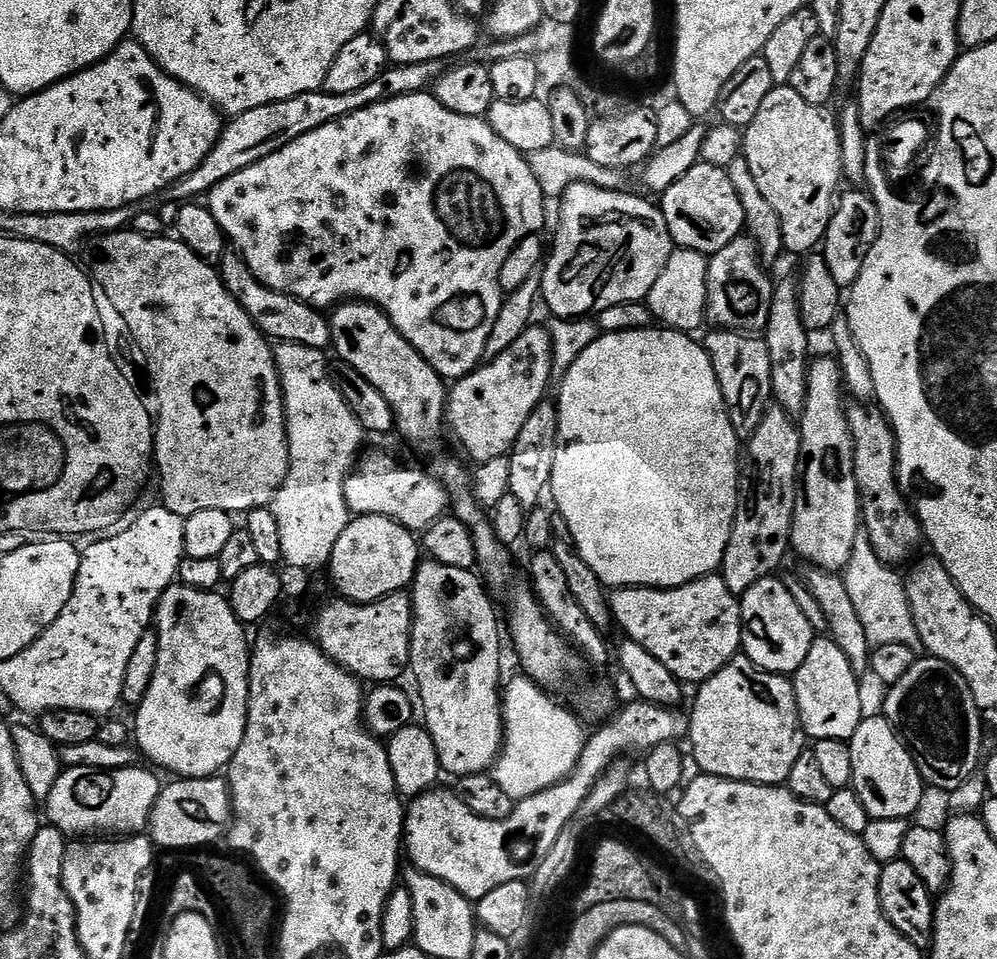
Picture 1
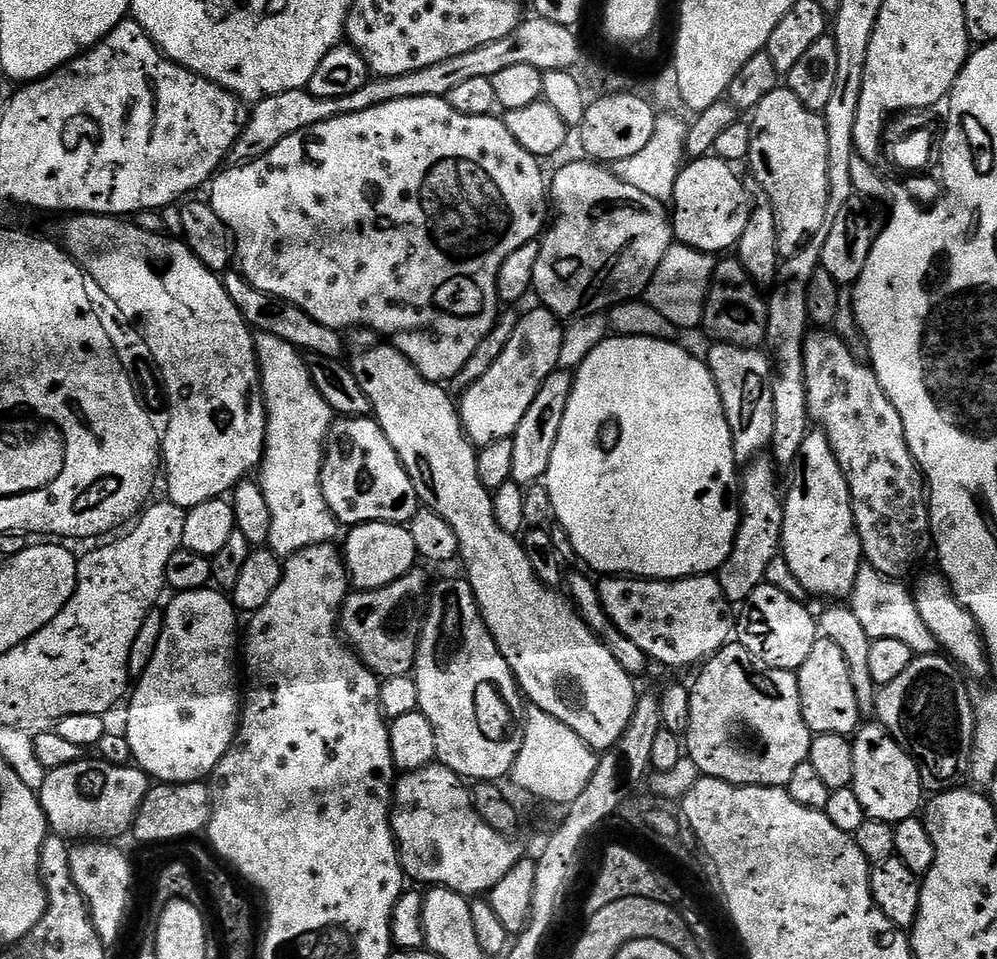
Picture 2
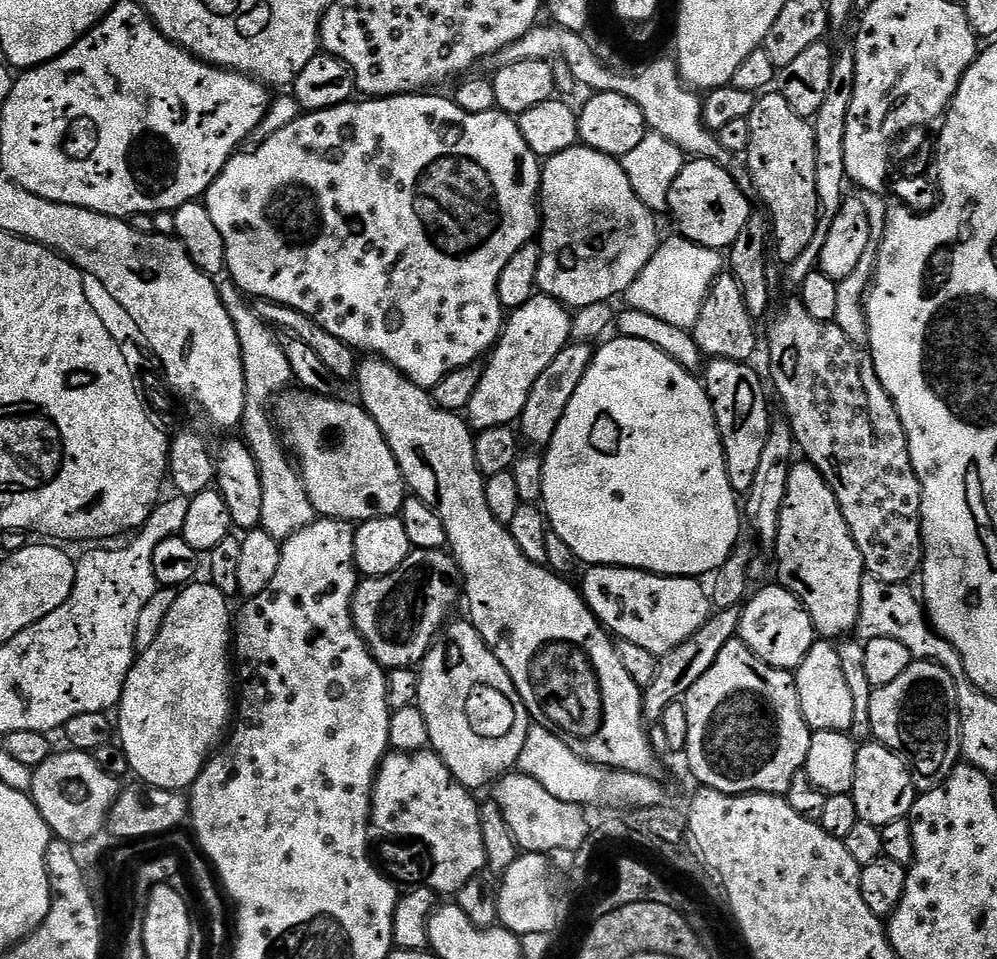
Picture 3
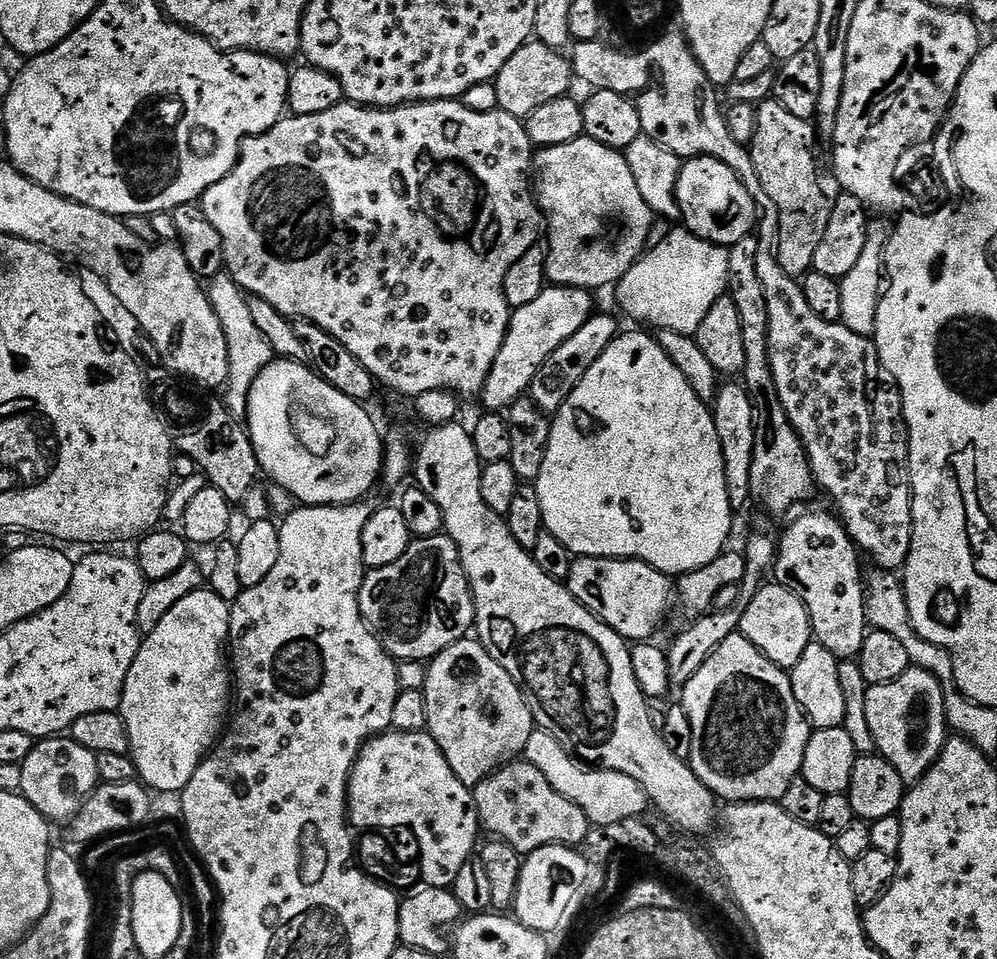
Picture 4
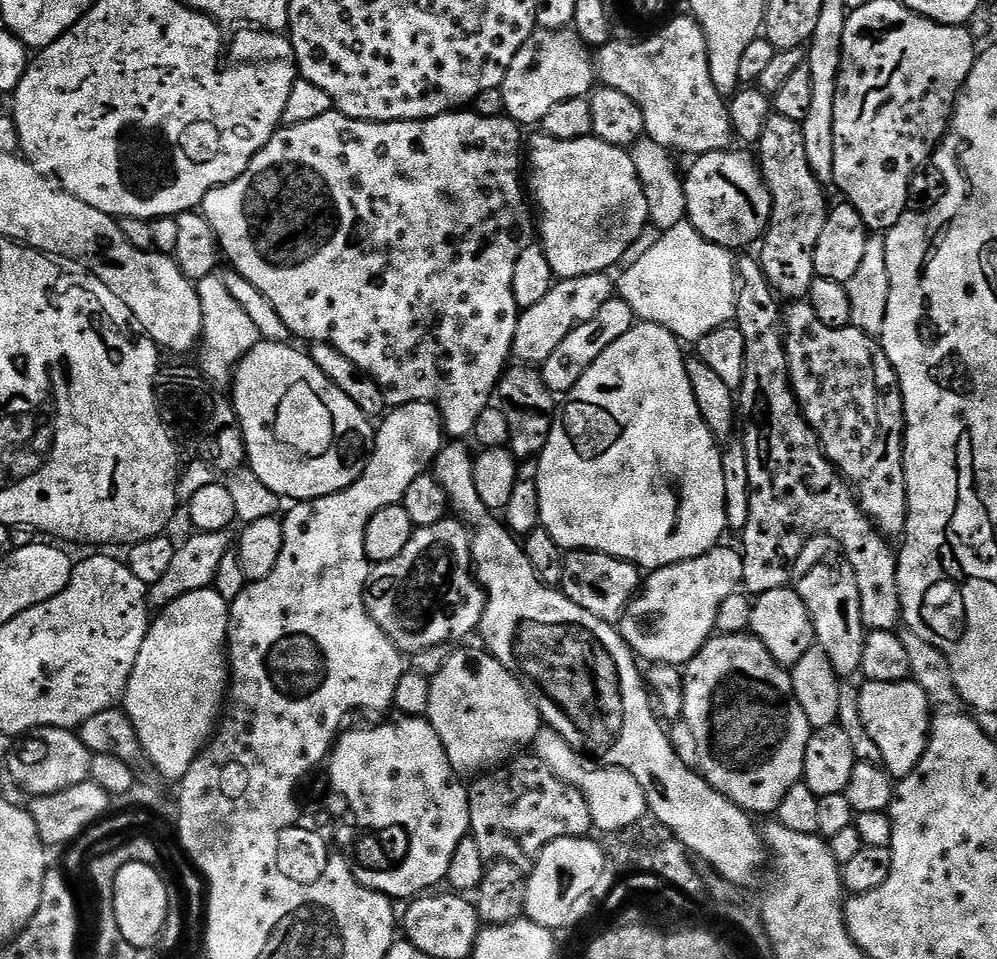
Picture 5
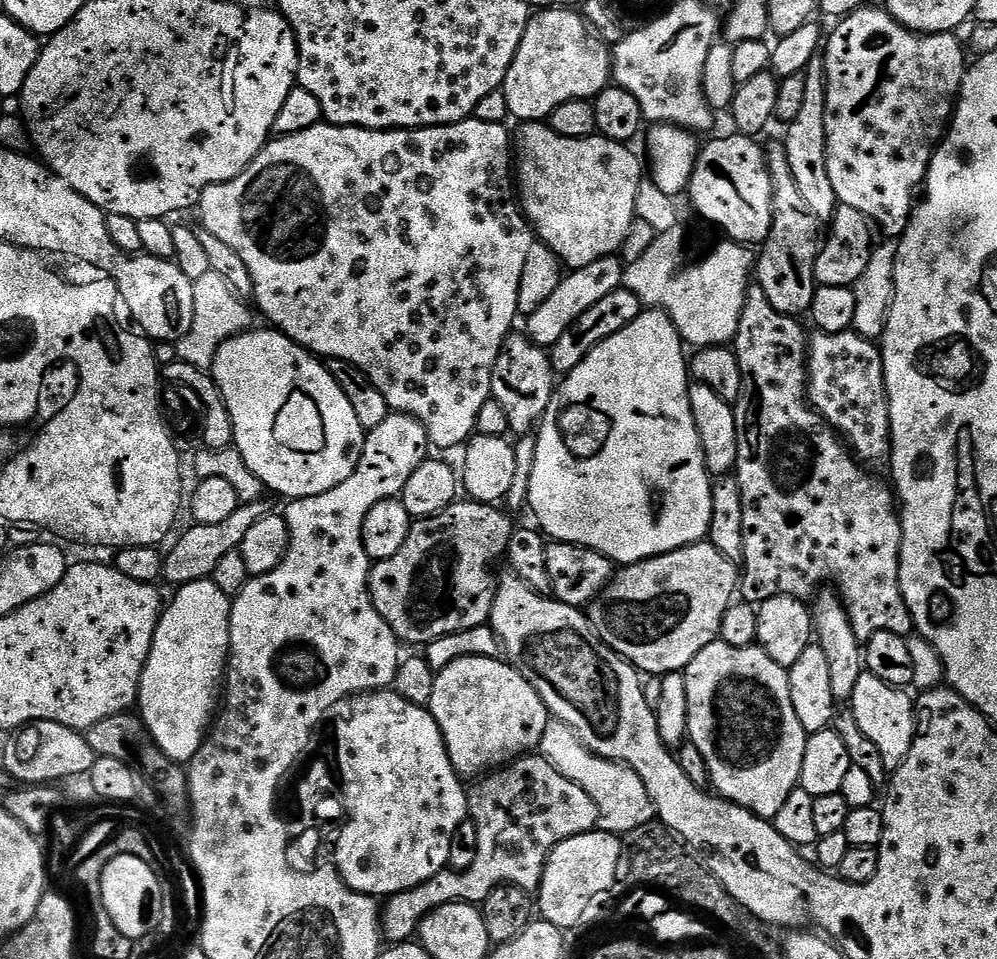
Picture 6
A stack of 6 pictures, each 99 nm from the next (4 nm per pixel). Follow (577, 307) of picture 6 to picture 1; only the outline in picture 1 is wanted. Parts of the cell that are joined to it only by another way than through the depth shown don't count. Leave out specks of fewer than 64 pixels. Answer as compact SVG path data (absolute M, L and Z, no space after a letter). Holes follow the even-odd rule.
M528 327L521 336L514 338L514 346L506 346L502 354L491 357L487 362L481 363L475 372L455 381L447 393L447 427L452 427L453 438L460 443L461 450L472 459L473 465L490 462L490 458L508 456L531 412L545 399L544 391L552 380L552 338L547 327L536 327Z

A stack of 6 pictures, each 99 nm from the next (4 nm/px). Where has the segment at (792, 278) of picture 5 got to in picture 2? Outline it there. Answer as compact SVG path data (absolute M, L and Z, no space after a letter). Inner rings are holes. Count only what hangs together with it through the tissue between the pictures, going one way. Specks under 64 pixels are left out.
M777 86L752 109L747 125L750 130L750 150L746 167L752 171L757 186L764 191L763 199L772 207L778 254L782 258L795 256L821 225L828 207L827 142L823 115L802 106L802 102L787 86Z

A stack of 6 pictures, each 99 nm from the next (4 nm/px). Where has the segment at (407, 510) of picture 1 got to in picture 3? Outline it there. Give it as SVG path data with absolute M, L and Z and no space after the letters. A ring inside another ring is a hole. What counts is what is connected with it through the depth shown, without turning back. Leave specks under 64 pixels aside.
M305 390L292 391L285 391L279 397L278 428L291 455L298 461L298 471L304 478L308 497L317 513L324 518L349 522L376 520L380 516L399 517L404 511L406 481L388 440L370 413L356 402L347 404L341 398L321 396Z

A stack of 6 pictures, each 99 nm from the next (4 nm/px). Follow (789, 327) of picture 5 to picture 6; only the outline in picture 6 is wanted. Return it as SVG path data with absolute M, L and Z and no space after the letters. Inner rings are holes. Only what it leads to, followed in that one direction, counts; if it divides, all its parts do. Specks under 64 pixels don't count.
M849 330L842 334L826 334L813 331L808 341L808 402L816 409L817 414L838 433L853 456L865 466L872 464L887 465L892 458L892 431L890 430L890 406L888 405L888 391L886 390L886 378L884 377L884 357L881 349L871 339L862 337L855 330Z

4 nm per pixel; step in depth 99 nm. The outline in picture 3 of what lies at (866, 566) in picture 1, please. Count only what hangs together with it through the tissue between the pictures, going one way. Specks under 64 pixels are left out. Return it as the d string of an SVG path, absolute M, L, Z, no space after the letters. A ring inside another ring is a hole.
M867 577L860 595L859 622L856 623L857 637L861 641L874 638L894 638L903 642L910 650L913 659L934 661L942 665L952 677L960 680L965 677L964 663L948 640L942 639L928 623L927 613L919 595L914 594L911 585L886 584L876 577Z

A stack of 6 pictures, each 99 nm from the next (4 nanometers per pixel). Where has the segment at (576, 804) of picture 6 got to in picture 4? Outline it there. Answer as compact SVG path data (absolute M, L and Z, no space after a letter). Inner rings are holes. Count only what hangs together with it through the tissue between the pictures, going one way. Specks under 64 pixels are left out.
M523 758L491 772L482 782L474 785L472 797L476 803L476 813L480 816L483 831L489 837L510 842L510 846L514 846L514 850L518 850L522 854L551 844L583 845L590 831L588 819L582 809L574 802L570 802L570 798L558 794L558 790L554 790L554 786L550 786L550 782L546 782L542 770L538 770L538 766L529 764Z

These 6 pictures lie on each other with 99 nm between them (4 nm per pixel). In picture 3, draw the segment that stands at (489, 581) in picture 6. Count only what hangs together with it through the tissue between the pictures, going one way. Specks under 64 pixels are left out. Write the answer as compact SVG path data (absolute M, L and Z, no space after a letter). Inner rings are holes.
M418 548L398 570L385 576L369 576L357 583L352 596L352 621L381 668L412 668L428 655L440 627L441 632L445 627L444 619L459 600L461 603L462 577L455 556L438 548Z

